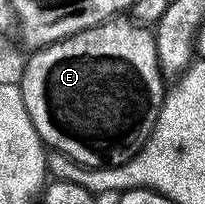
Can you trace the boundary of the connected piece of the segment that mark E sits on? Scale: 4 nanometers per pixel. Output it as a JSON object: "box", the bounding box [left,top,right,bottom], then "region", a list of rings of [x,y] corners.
{"box":[20,16,167,170],"region":[[[118,16],[113,21],[104,22],[102,26],[91,28],[79,36],[57,42],[53,46],[48,46],[45,50],[36,51],[28,59],[26,74],[23,76],[20,87],[23,104],[27,104],[27,112],[46,147],[58,154],[65,154],[72,162],[78,162],[80,166],[88,166],[90,170],[126,166],[135,156],[139,156],[139,152],[147,145],[150,136],[155,132],[155,124],[159,120],[159,112],[163,108],[167,93],[167,83],[159,68],[159,48],[157,47],[156,33],[148,25],[140,25],[125,16]]]}

